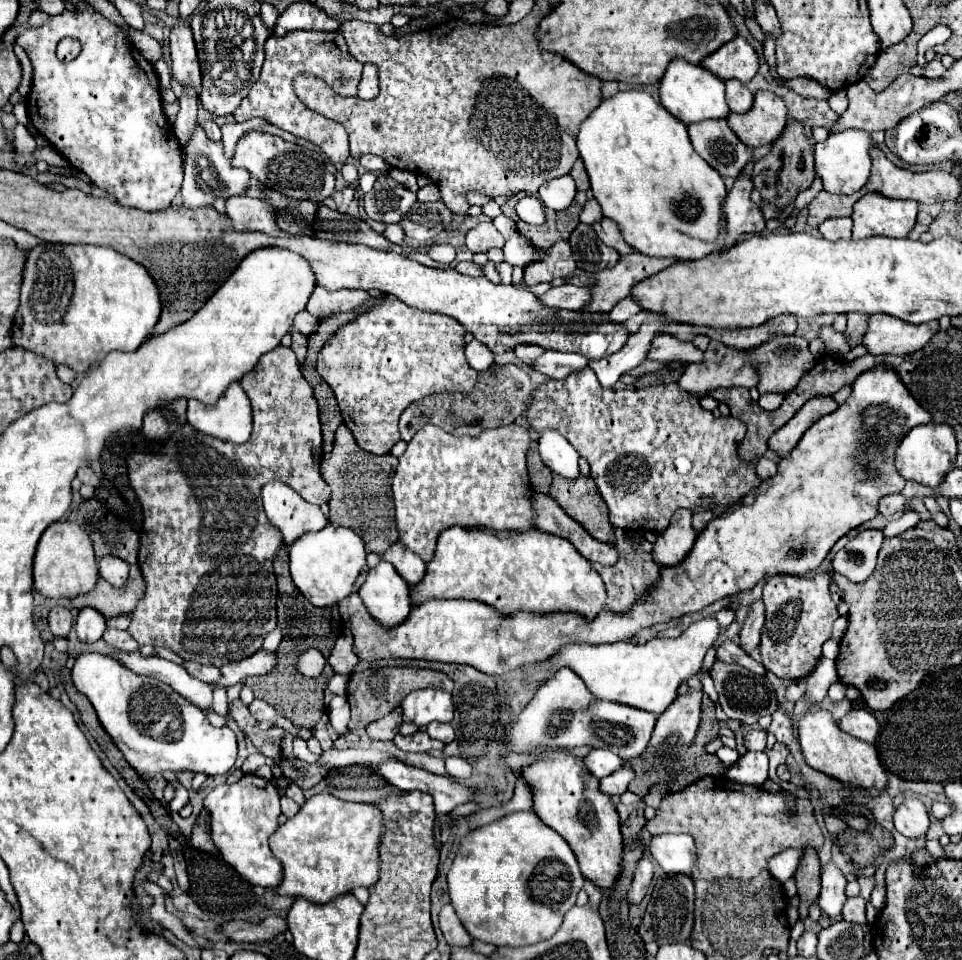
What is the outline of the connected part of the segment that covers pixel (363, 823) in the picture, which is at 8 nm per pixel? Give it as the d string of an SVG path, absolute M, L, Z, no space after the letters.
M330 793L310 797L302 809L270 837L270 849L284 869L276 893L324 905L356 887L370 887L376 883L380 871L378 843L382 833L384 821L376 805L342 801Z

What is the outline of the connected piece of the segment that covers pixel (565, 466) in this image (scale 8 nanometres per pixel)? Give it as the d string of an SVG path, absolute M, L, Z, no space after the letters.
M548 429L540 435L540 455L542 461L560 477L566 479L576 479L580 477L580 455L578 451L564 439L560 433Z

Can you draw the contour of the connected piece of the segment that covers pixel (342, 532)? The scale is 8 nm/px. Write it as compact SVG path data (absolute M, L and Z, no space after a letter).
M328 523L324 529L300 537L300 541L292 543L288 551L294 585L312 605L316 607L336 605L358 589L354 583L366 565L366 549L362 539L352 529Z

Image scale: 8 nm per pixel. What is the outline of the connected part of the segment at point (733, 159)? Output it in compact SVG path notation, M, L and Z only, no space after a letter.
M712 119L688 125L690 141L696 153L722 177L738 177L750 161L750 151L728 127L726 119Z

